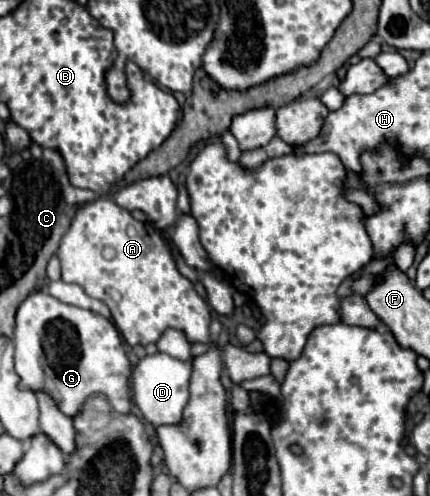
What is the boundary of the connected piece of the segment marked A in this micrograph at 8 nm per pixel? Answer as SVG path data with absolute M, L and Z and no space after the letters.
M99 196L75 212L57 256L61 260L61 280L75 282L89 296L103 300L129 346L157 342L171 328L171 316L179 316L173 328L181 330L191 344L209 342L211 310L195 292L193 282L179 274L161 232L149 222L135 220L111 198Z

